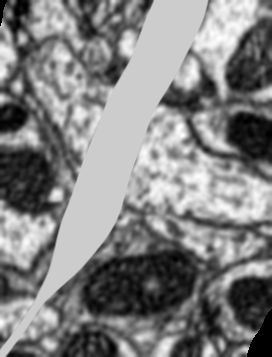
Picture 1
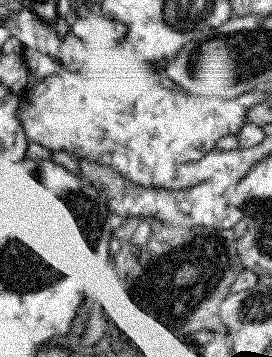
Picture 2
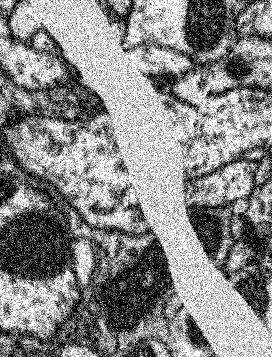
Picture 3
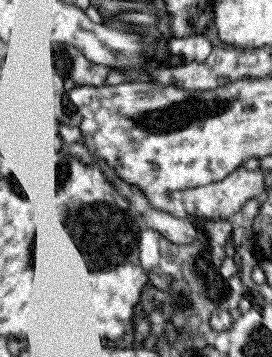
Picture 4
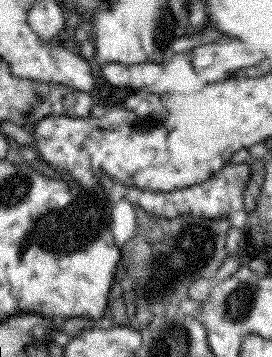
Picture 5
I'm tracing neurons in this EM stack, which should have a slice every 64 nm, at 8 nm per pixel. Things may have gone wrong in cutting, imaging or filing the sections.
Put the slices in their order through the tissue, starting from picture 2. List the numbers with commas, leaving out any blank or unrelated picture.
2, 1, 3, 5, 4

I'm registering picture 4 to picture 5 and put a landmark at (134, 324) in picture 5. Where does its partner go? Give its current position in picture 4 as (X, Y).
(152, 345)

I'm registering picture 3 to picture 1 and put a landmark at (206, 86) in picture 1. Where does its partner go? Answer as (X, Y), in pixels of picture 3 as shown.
(172, 60)

